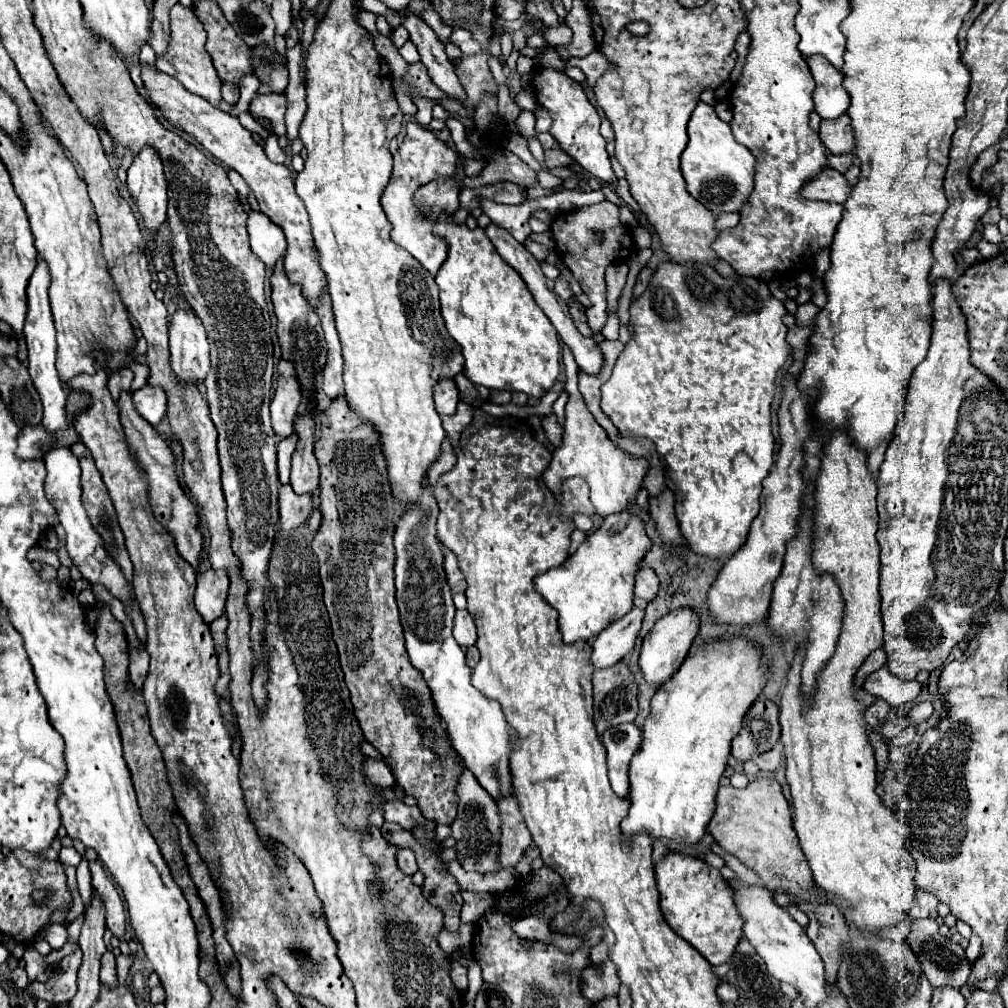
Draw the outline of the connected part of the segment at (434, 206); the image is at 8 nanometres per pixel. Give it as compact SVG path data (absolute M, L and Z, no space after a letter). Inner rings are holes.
M438 177L434 181L430 181L428 185L424 185L422 189L418 189L416 193L416 205L418 207L424 207L428 205L430 209L430 215L434 219L438 219L438 215L442 211L448 211L448 213L454 213L458 207L460 207L460 187L454 179L444 179L444 177Z

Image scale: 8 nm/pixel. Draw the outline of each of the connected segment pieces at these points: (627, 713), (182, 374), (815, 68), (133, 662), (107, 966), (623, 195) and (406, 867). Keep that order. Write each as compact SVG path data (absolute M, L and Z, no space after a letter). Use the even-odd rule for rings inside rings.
M624 659L612 667L594 669L592 683L594 683L594 725L596 725L598 735L602 735L608 727L636 719L636 715L638 715L638 701L636 701L638 685L636 685L634 675Z
M178 309L172 315L170 353L172 369L180 379L196 381L198 385L206 379L206 373L210 369L208 339L194 311Z
M814 55L808 61L808 67L814 75L816 89L814 89L814 105L816 113L822 119L836 119L846 113L850 105L850 97L842 87L842 73L830 65L830 61L822 55Z
M130 649L130 663L129 663L129 675L130 681L137 690L141 690L143 683L147 677L150 656L146 650Z
M106 951L100 960L100 983L108 989L116 987L116 959L111 951Z
M620 179L620 181L618 181L618 185L616 185L616 195L618 195L618 197L620 197L632 211L640 213L638 203L632 199L632 195L630 195L630 191L628 191L628 181L626 181L626 179Z
M398 849L396 851L396 861L398 861L400 871L406 873L406 875L414 875L418 871L418 863L416 863L416 857L414 857L412 849Z

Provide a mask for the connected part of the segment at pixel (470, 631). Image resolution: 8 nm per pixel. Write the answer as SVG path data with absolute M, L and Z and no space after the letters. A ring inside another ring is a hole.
M462 609L456 613L456 619L454 619L454 639L458 641L458 645L462 649L468 649L472 645L476 645L476 625L474 625L474 619L470 615L468 609Z

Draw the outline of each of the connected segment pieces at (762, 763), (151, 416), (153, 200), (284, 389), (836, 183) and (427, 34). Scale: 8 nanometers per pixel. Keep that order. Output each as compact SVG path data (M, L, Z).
M782 743L778 747L774 747L770 753L762 753L758 757L752 757L752 761L762 769L762 771L774 771L782 765L782 759L784 759L784 747Z
M146 385L132 393L132 401L134 401L134 407L138 409L138 413L152 425L158 425L162 421L162 417L166 415L168 399L166 399L166 393L162 391L162 387Z
M144 147L128 169L128 191L134 197L150 235L166 221L166 187L168 183L156 149Z
M290 361L278 363L278 383L274 391L274 399L270 403L272 411L272 427L280 437L288 437L294 433L294 419L300 411L302 403L302 387L296 377L296 369Z
M824 167L818 175L808 179L802 185L802 197L804 199L818 199L818 201L834 201L844 203L850 195L850 187L842 173Z
M404 9L404 11L400 11L400 15L402 15L402 25L408 29L410 41L418 47L418 53L422 57L420 61L426 65L428 75L432 77L434 85L440 87L448 95L448 99L458 101L458 103L464 103L466 101L466 91L464 91L462 83L456 77L454 65L446 57L446 51L444 51L442 41L412 11Z

